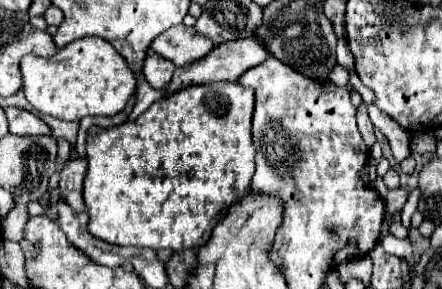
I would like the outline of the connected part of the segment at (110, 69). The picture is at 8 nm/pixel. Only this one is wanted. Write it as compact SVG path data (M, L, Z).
M99 37L77 39L53 57L27 55L21 61L21 75L27 101L39 113L61 121L79 121L87 115L113 117L125 109L137 87L127 61L115 51L115 47Z

